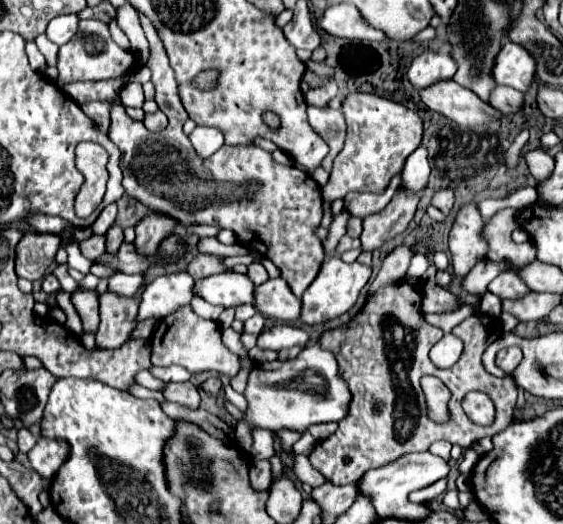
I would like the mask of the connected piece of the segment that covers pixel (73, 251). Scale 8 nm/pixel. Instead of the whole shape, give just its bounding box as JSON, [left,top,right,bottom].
[66,243,92,273]

